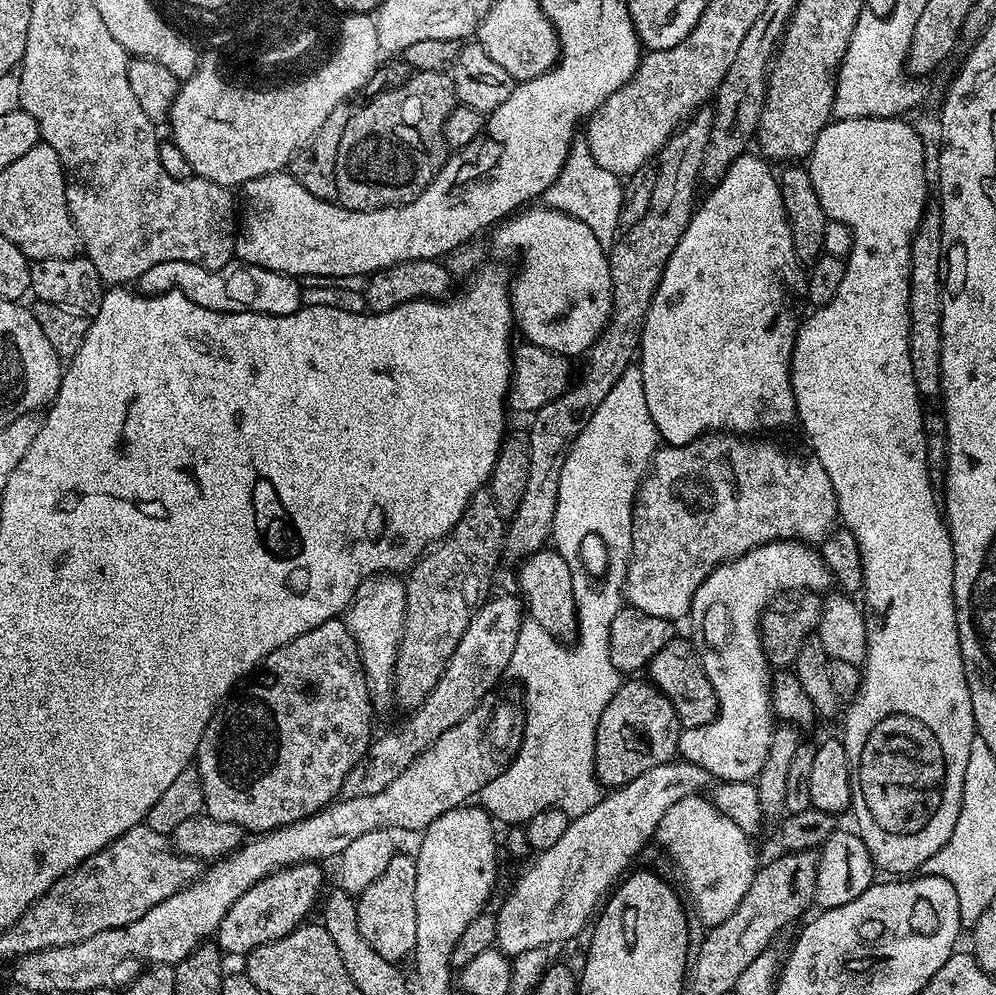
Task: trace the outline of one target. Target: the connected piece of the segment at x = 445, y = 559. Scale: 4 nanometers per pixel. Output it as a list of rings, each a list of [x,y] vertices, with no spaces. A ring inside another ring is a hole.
[[[481,490],[475,492],[474,495],[470,498],[470,502],[466,506],[466,510],[462,514],[462,518],[450,529],[447,536],[444,537],[443,540],[439,541],[431,550],[424,553],[423,556],[420,557],[419,560],[416,561],[415,564],[412,565],[410,571],[407,573],[406,576],[406,583],[404,586],[404,593],[406,594],[406,606],[404,607],[404,625],[400,628],[400,645],[398,646],[398,654],[396,655],[396,664],[392,668],[392,695],[394,697],[394,704],[395,707],[405,708],[405,710],[411,710],[416,708],[421,704],[421,702],[427,698],[430,694],[430,690],[434,690],[434,686],[438,686],[438,678],[442,678],[442,670],[446,670],[446,666],[448,665],[448,659],[454,654],[454,650],[458,646],[458,642],[462,642],[462,634],[466,630],[466,626],[470,626],[470,618],[474,618],[474,614],[480,608],[480,605],[484,603],[485,600],[489,599],[490,593],[493,591],[492,588],[492,575],[496,572],[496,567],[500,564],[500,556],[502,560],[502,553],[504,552],[504,538],[506,535],[506,516],[505,513],[500,511],[499,506],[494,502],[494,498],[492,497],[491,491],[488,490]]]

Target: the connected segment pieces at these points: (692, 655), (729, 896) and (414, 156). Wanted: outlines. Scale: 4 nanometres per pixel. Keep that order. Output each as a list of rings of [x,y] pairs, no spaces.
[[[674,636],[651,660],[648,678],[660,692],[670,698],[683,729],[708,725],[717,716],[719,712],[717,692],[706,676],[694,642],[692,644],[680,636]]]
[[[700,794],[682,798],[676,807],[666,810],[654,840],[680,867],[692,895],[692,904],[700,911],[704,926],[720,924],[738,910],[738,902],[746,898],[746,890],[750,890],[750,882],[756,877],[758,859],[752,849],[754,840],[746,835],[738,822],[732,822],[726,814],[719,812],[711,799]]]
[[[412,72],[409,77],[405,84],[400,84],[397,88],[390,89],[389,92],[378,93],[369,104],[362,105],[357,112],[353,111],[349,115],[346,130],[342,134],[342,146],[338,146],[338,162],[336,163],[336,200],[342,207],[365,212],[366,210],[391,208],[397,204],[410,202],[414,198],[418,198],[418,194],[422,194],[422,190],[426,190],[428,183],[436,177],[438,170],[444,165],[450,152],[448,144],[444,141],[446,118],[458,106],[454,82],[448,72]]]

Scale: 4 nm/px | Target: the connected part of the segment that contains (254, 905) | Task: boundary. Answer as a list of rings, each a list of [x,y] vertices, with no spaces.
[[[309,862],[306,864],[291,864],[288,868],[280,868],[277,872],[271,872],[266,878],[254,882],[248,890],[237,898],[230,910],[220,919],[220,925],[214,937],[215,943],[219,944],[221,953],[232,956],[247,957],[258,946],[274,942],[286,934],[293,932],[309,919],[308,911],[321,899],[320,887],[324,884],[324,872],[319,863]]]

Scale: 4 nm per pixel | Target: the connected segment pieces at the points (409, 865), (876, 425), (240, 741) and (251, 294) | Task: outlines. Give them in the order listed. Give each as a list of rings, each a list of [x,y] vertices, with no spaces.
[[[398,854],[390,858],[386,870],[374,878],[370,886],[366,886],[364,892],[359,893],[356,909],[358,910],[358,930],[382,958],[393,962],[400,962],[403,956],[411,957],[416,951],[416,939],[418,938],[418,918],[414,918],[414,882],[416,881],[416,862],[411,855]]]
[[[867,116],[866,118],[833,119],[821,130],[814,142],[812,155],[807,157],[806,167],[814,182],[818,202],[829,220],[842,222],[852,232],[852,249],[846,257],[842,286],[838,294],[828,304],[819,305],[813,316],[803,317],[800,329],[796,332],[796,341],[792,351],[792,389],[796,403],[796,420],[804,427],[804,436],[808,439],[811,451],[822,462],[822,470],[830,474],[834,494],[838,498],[839,519],[843,527],[854,534],[858,550],[862,554],[864,567],[864,590],[862,604],[866,609],[868,621],[868,653],[862,665],[860,689],[847,705],[843,713],[844,749],[850,762],[852,779],[852,806],[850,816],[856,819],[855,831],[866,842],[870,858],[877,869],[884,874],[912,874],[923,869],[924,864],[954,834],[958,814],[962,810],[962,790],[966,774],[966,758],[970,758],[970,746],[977,739],[974,710],[970,702],[968,679],[964,673],[964,659],[960,653],[960,635],[956,621],[956,603],[954,602],[954,550],[948,533],[945,517],[942,515],[938,496],[932,493],[932,480],[928,477],[928,440],[924,437],[924,412],[920,409],[922,397],[916,388],[914,374],[910,370],[910,246],[914,234],[924,217],[925,208],[929,207],[928,176],[924,173],[924,140],[907,124],[907,119],[895,116]]]
[[[340,618],[322,622],[322,626],[311,628],[306,634],[286,642],[286,646],[270,653],[264,659],[264,663],[247,677],[246,683],[227,701],[227,704],[223,709],[223,712],[225,711],[224,721],[219,724],[219,719],[213,718],[206,726],[196,751],[194,767],[200,771],[202,778],[204,812],[213,816],[218,822],[232,822],[234,826],[244,829],[248,834],[273,832],[276,828],[305,820],[307,816],[313,816],[316,812],[327,808],[340,796],[342,782],[346,782],[346,774],[350,774],[350,770],[354,770],[354,766],[360,761],[362,754],[366,754],[369,744],[374,739],[374,731],[372,732],[374,705],[372,693],[368,690],[368,676],[364,673],[362,653],[356,645],[356,639],[352,636],[352,629]]]
[[[158,262],[136,281],[141,296],[157,296],[163,292],[180,292],[190,302],[198,302],[206,310],[215,312],[257,312],[281,316],[294,314],[302,307],[301,281],[262,266],[233,262],[221,268],[203,268],[194,262]]]

